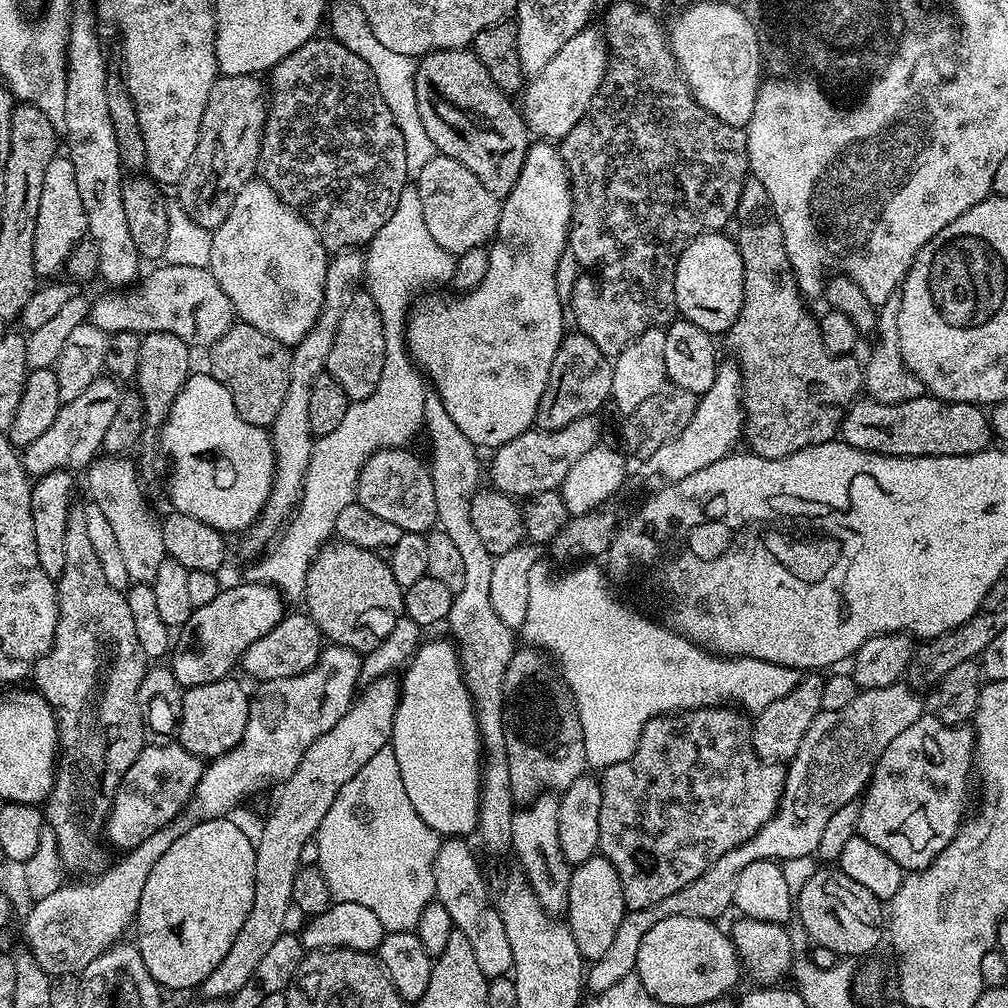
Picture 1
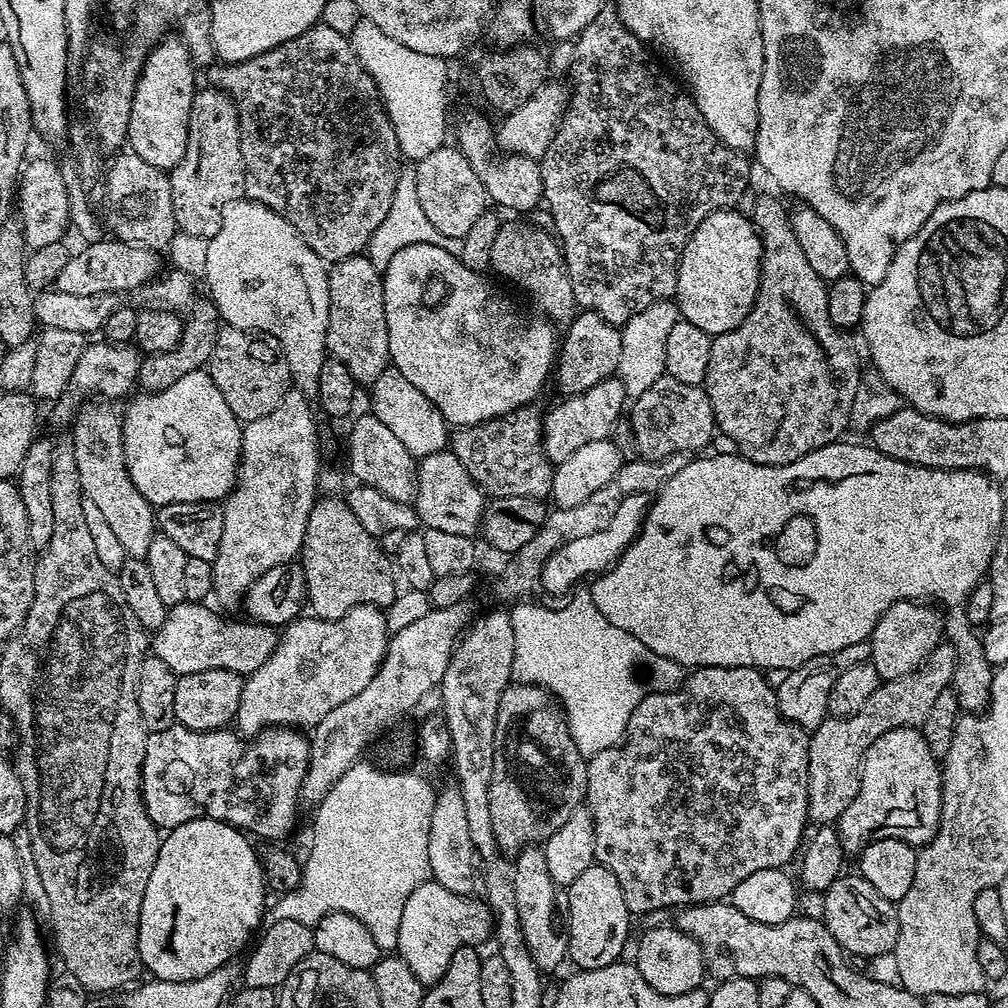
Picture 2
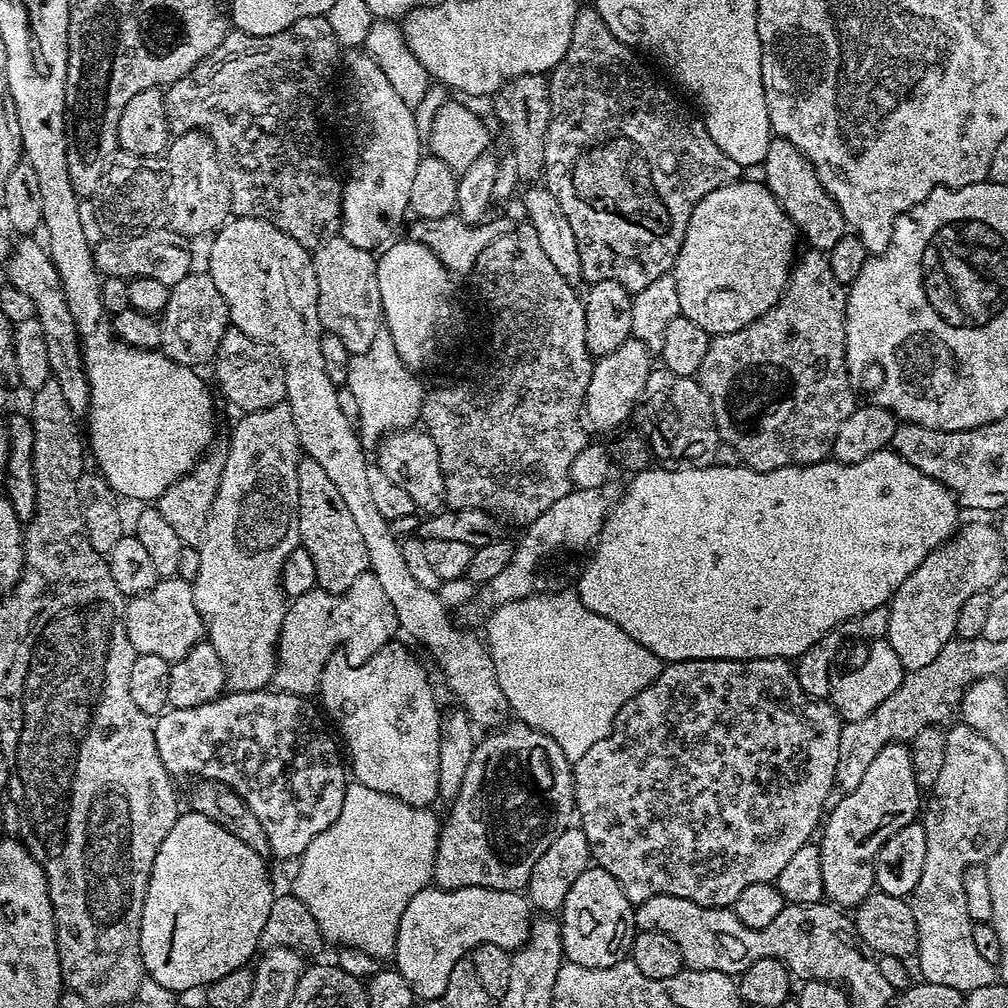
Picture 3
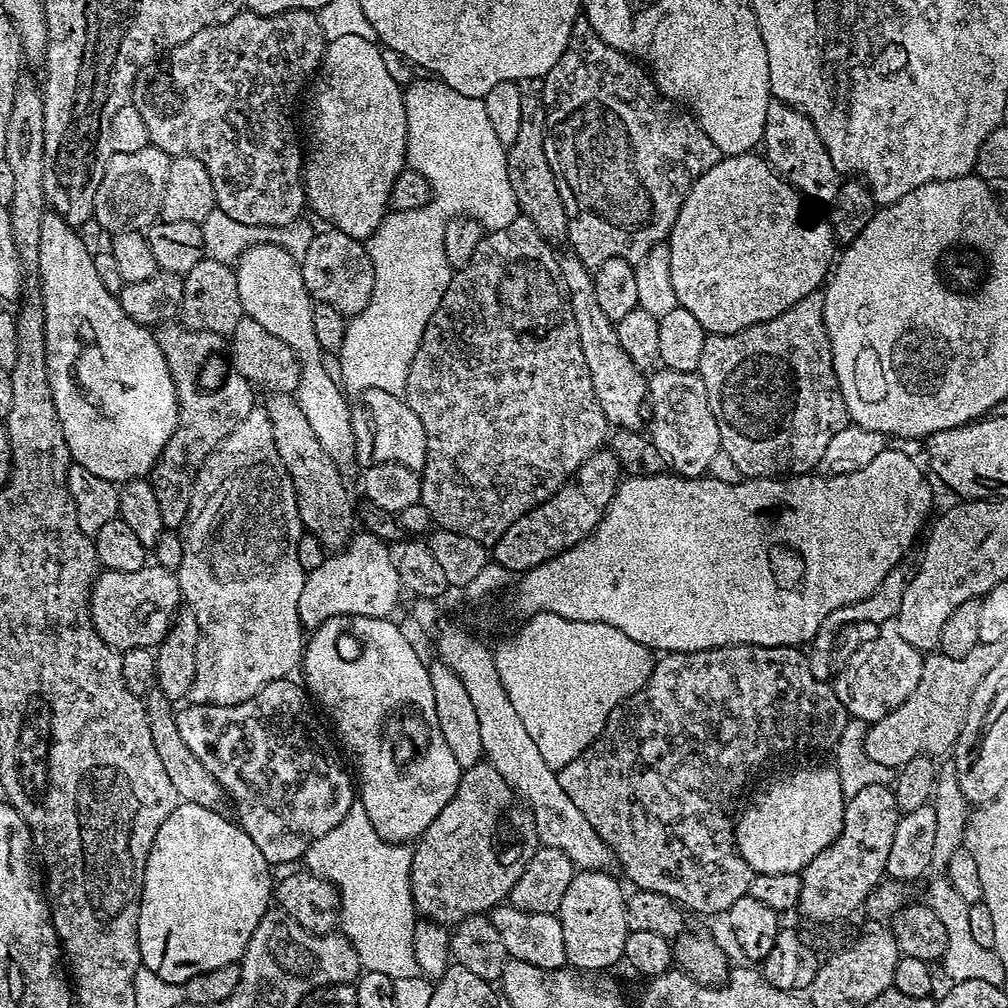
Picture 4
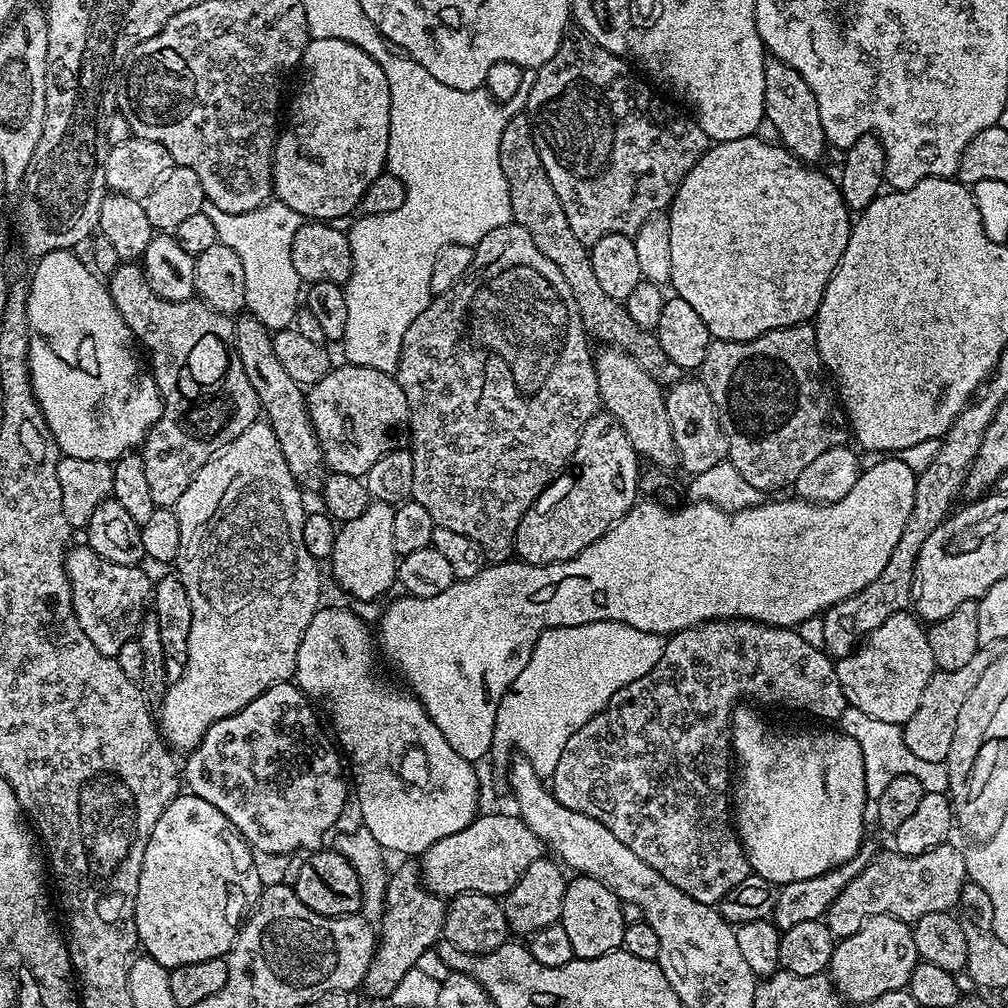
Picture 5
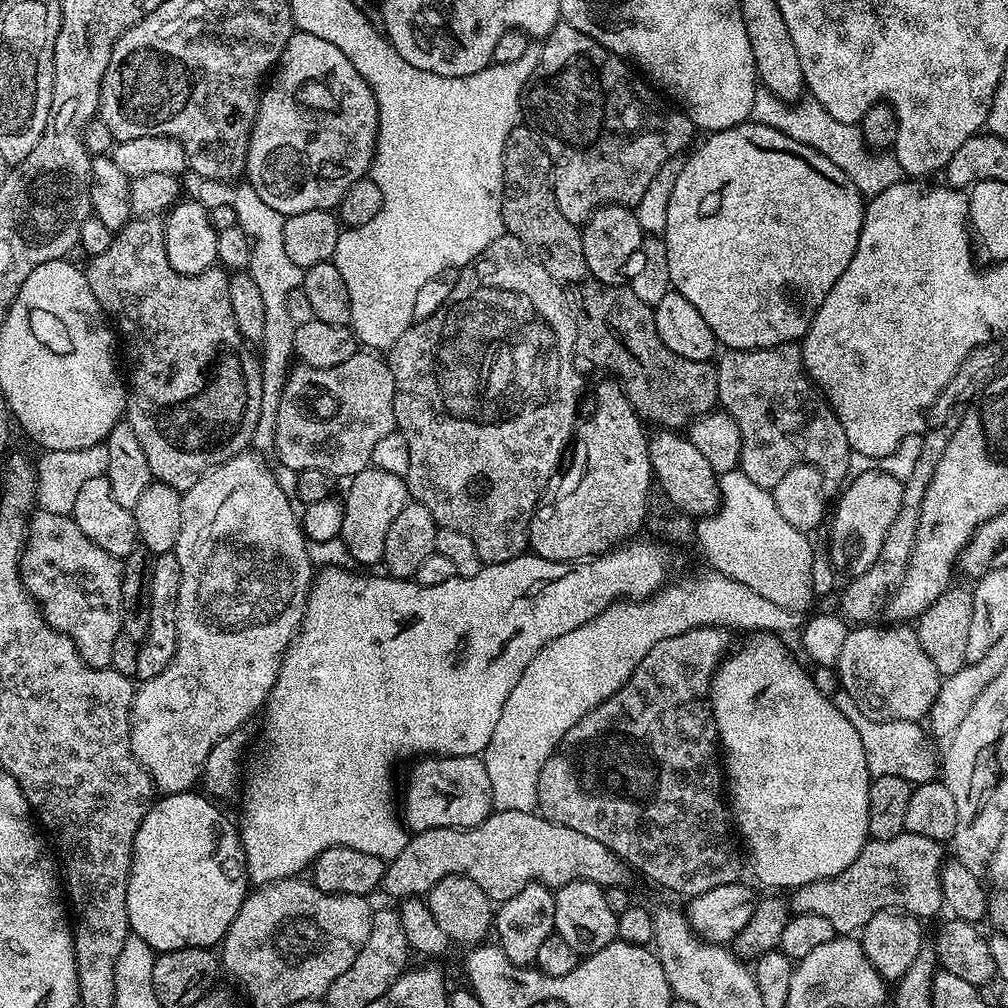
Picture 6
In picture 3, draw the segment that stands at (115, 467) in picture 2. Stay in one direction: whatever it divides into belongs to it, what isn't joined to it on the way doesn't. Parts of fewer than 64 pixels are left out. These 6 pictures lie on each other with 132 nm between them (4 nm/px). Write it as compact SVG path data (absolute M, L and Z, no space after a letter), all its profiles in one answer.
M20 238L15 241L14 251L7 257L7 283L16 287L30 298L35 308L35 319L39 320L46 338L46 358L50 358L51 379L58 382L66 398L66 406L78 418L88 410L88 379L84 373L84 356L80 352L80 335L76 323L70 318L66 306L66 294L58 270L48 258L48 249L36 238Z

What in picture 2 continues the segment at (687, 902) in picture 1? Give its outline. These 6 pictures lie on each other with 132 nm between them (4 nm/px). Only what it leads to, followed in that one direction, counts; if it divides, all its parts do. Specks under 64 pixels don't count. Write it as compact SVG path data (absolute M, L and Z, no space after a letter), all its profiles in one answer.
M941 642L914 671L897 680L885 680L879 688L866 698L862 710L852 716L841 716L824 720L818 727L811 729L808 738L808 819L816 826L832 826L839 820L842 810L854 802L854 794L858 794L862 762L866 758L866 750L874 746L874 741L882 738L895 728L915 728L923 725L926 714L934 706L934 698L942 694L942 690L952 683L952 675L956 669L956 652L951 644Z

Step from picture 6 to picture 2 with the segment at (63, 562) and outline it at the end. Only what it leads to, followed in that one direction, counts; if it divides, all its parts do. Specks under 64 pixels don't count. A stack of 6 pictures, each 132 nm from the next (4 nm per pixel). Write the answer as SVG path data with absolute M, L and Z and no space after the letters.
M185 602L175 604L173 608L167 609L164 621L160 628L155 629L153 638L150 640L151 655L162 658L170 670L174 670L177 678L186 674L198 674L198 670L216 670L225 668L231 672L236 672L239 676L247 678L274 650L280 641L280 632L271 624L258 624L255 622L243 622L239 624L236 620L224 621L216 612L208 609L209 605L204 602Z

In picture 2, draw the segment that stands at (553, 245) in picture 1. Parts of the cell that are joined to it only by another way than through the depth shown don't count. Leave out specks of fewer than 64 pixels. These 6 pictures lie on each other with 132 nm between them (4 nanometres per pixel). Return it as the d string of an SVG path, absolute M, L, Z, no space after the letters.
M419 244L418 246L406 246L403 250L398 250L394 258L382 270L384 278L384 305L386 306L386 334L390 342L390 354L388 355L391 367L396 368L417 390L422 390L430 402L434 402L436 409L442 414L442 418L447 420L452 426L467 426L470 424L481 424L483 420L496 420L500 416L505 416L511 412L517 412L519 408L529 407L532 400L544 388L544 383L549 383L554 372L554 361L558 356L558 332L545 317L533 314L531 311L519 312L510 301L504 296L496 293L496 288L481 273L467 268L465 264L458 262L458 257L442 250L442 246L430 246L429 244Z

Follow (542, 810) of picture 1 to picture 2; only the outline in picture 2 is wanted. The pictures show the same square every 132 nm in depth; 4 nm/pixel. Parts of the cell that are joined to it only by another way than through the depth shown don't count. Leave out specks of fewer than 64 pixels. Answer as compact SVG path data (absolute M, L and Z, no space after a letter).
M529 846L515 853L512 885L514 886L514 906L518 906L518 922L522 926L524 945L530 950L537 967L541 970L547 970L547 968L558 967L562 962L565 963L568 960L568 938L561 929L560 932L556 929L556 892L558 892L558 885L554 882L554 878L550 878L550 870L546 867L546 854L543 847Z

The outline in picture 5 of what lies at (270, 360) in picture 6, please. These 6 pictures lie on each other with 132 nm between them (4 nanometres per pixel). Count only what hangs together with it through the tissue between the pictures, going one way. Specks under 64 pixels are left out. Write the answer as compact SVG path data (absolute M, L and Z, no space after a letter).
M277 199L246 214L226 214L226 210L218 210L218 206L213 204L208 204L206 211L214 222L218 241L230 246L242 260L246 274L247 307L259 314L260 320L273 334L293 327L302 304L302 281L298 270L294 270L292 257L292 243L294 234L298 234L300 229L301 216Z

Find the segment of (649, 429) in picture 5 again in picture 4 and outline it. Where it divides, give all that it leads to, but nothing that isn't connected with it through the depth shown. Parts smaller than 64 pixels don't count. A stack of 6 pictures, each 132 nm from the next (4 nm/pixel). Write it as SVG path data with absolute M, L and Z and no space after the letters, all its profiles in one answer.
M575 254L567 255L559 257L560 273L562 274L562 282L568 295L568 301L574 310L574 322L578 322L578 334L582 342L582 354L586 357L586 366L590 370L590 382L594 382L594 394L602 406L602 414L606 414L609 425L616 428L639 429L646 420L648 381L645 373L633 363L630 356L626 354L626 350L622 350L622 342L618 342L615 323L610 318L606 318L602 305L598 303L598 294L594 291L593 269L585 266Z

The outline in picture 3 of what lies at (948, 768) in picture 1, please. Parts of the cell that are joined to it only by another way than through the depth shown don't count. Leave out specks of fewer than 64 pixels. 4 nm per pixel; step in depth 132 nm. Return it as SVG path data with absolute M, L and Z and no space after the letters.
M887 744L878 750L874 762L866 766L866 775L862 782L854 786L854 790L843 793L840 803L830 813L822 824L822 831L818 836L820 853L822 854L822 886L825 897L831 903L844 910L855 909L876 888L874 862L878 850L890 838L890 834L898 834L902 826L917 823L922 812L922 790L914 778L914 762L910 760L908 744Z

